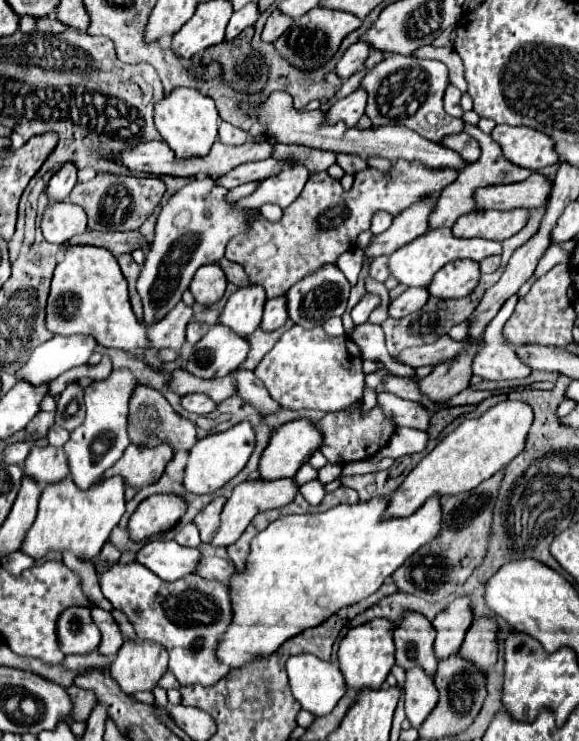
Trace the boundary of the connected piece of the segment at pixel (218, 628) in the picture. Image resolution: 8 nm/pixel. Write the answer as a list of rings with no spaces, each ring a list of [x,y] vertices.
[[[131,562],[125,566],[115,564],[99,578],[99,586],[113,608],[121,610],[129,618],[139,640],[151,640],[167,648],[169,670],[181,686],[211,686],[225,676],[227,668],[219,664],[215,650],[219,636],[227,630],[233,616],[227,584],[205,580],[195,574],[175,582],[165,582],[141,564]]]

